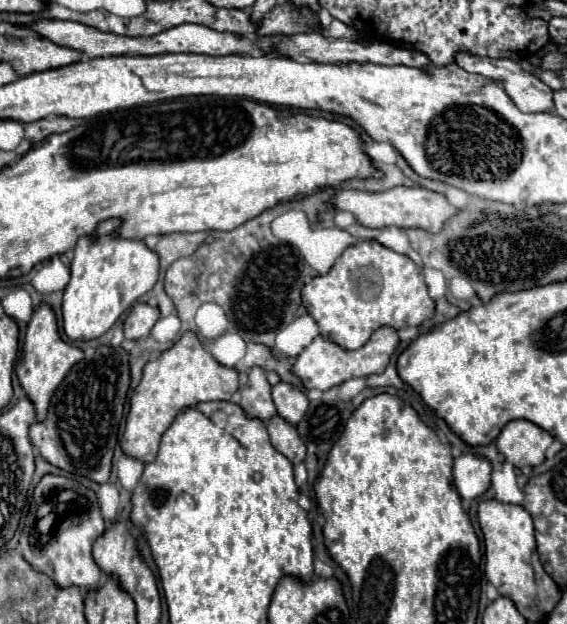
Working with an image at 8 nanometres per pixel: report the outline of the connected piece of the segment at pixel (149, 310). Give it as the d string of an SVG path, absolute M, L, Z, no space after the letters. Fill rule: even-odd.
M135 303L123 323L123 329L125 329L125 337L127 339L143 339L151 333L155 321L159 319L159 309L157 307L151 307L147 303Z

